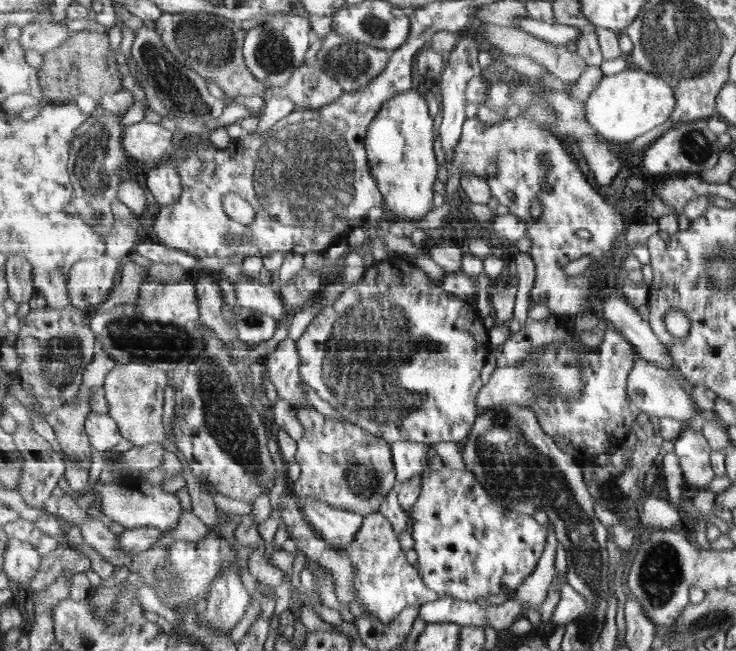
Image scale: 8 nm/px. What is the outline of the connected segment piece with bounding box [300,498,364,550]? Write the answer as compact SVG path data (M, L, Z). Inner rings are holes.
M316 498L300 502L304 517L314 530L335 548L348 547L358 535L364 516L338 509Z

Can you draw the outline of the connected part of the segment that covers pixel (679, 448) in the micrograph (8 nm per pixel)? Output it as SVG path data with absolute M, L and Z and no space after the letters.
M685 429L683 434L674 442L673 451L677 454L683 478L687 479L693 488L707 490L707 484L715 478L715 472L711 468L711 458L709 458L711 450L712 446L701 430Z

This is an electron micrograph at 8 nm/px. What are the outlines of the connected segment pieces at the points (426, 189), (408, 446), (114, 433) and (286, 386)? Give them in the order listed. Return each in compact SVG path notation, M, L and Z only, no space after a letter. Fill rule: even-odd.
M415 89L389 99L373 120L367 136L369 167L384 196L385 208L400 218L416 225L429 223L440 212L433 206L435 180L437 180L437 156L433 150L435 130L433 116L425 96Z
M399 440L392 445L393 462L396 465L399 484L420 476L429 466L429 445L410 440Z
M93 411L87 419L86 431L91 444L96 450L105 452L115 448L124 436L118 422L110 413L96 413Z
M286 339L278 343L276 349L267 355L264 369L274 385L277 398L296 404L309 404L307 394L303 390L301 374L301 357L296 340Z

